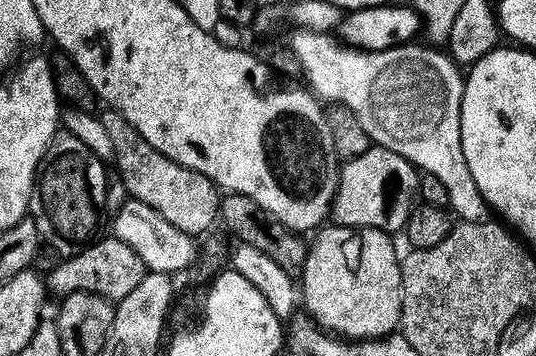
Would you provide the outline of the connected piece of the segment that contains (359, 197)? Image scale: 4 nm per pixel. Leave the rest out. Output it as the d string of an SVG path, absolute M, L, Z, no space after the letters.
M371 146L364 154L349 157L339 167L338 185L330 216L344 228L379 228L382 232L401 233L418 196L419 169L400 154Z

